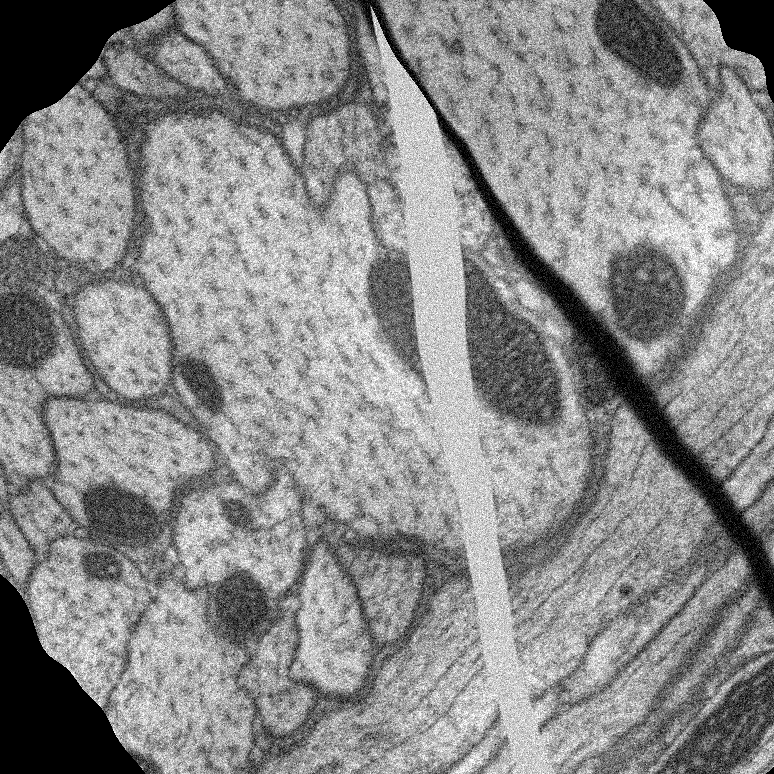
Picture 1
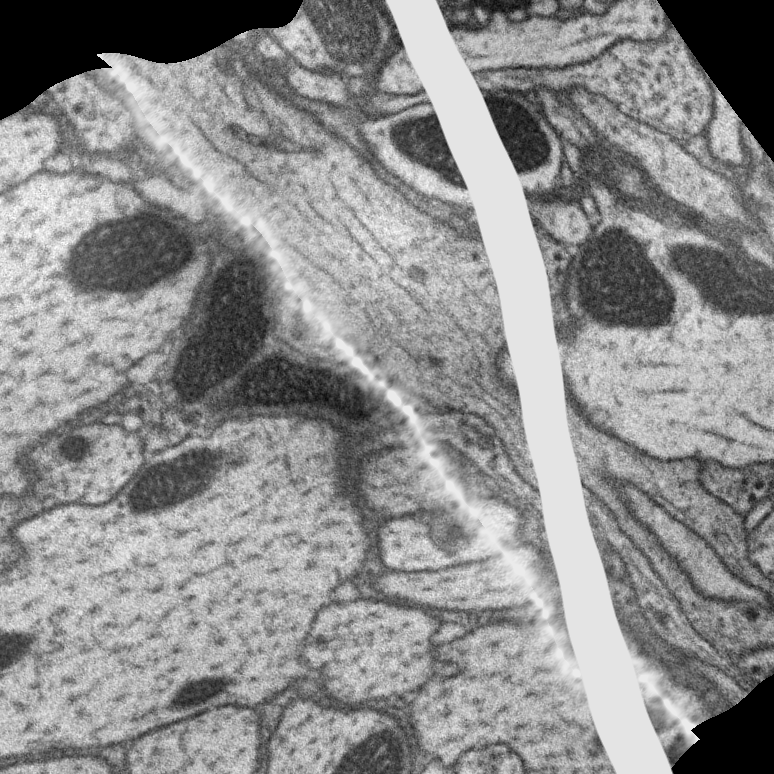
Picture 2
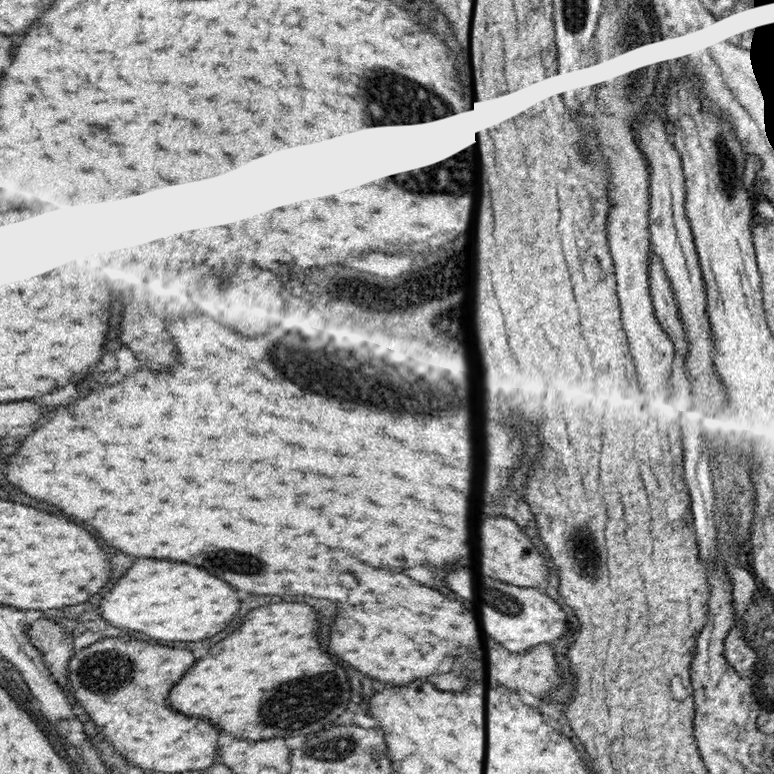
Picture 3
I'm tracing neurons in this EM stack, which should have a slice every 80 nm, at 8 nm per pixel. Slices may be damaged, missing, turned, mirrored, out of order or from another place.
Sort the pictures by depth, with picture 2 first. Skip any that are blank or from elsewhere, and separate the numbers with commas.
2, 3, 1

